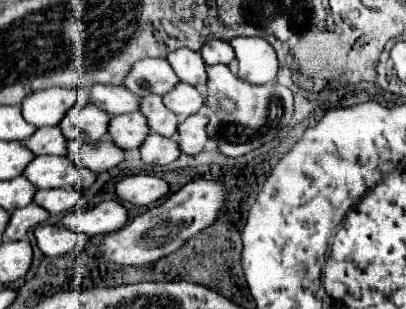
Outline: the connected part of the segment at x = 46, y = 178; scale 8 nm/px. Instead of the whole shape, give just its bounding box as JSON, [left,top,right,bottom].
[23,157,97,189]

